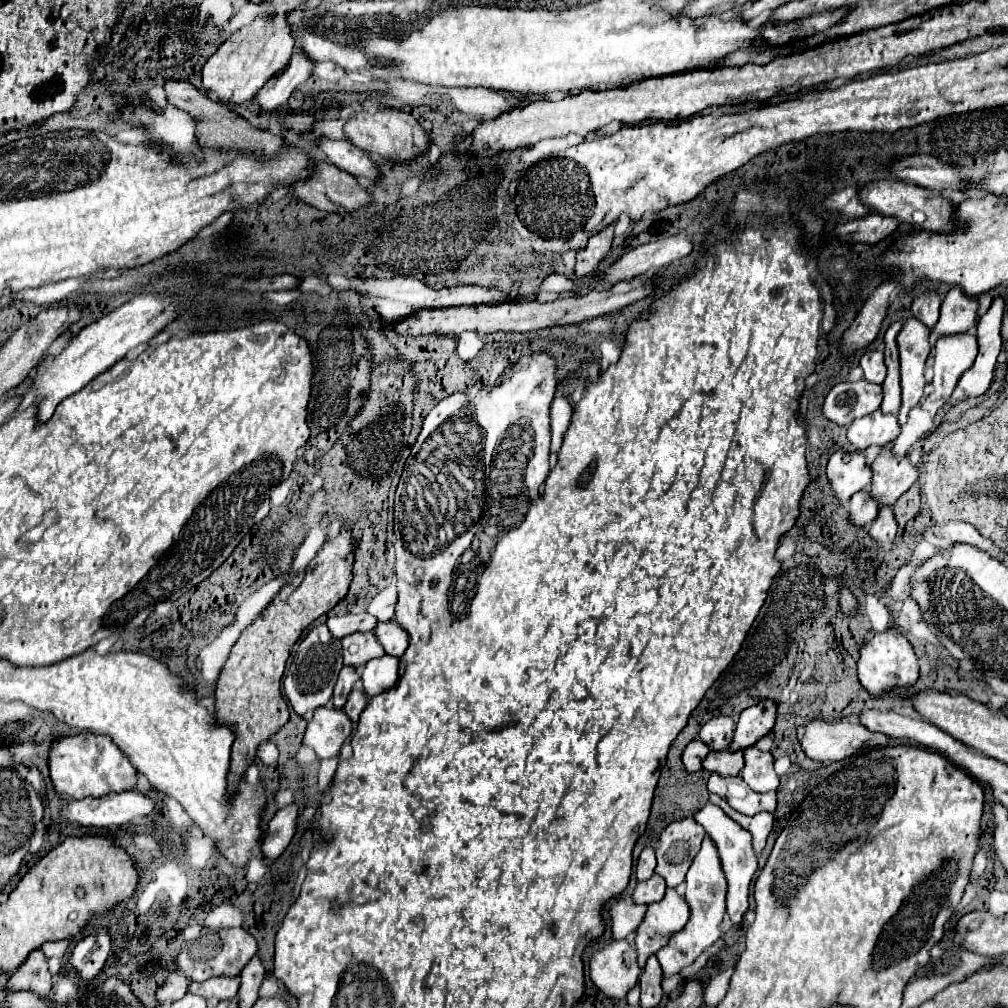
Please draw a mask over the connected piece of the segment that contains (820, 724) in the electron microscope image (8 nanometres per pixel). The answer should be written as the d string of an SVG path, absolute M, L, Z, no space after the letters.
M814 719L800 729L802 751L806 753L806 757L820 763L842 761L860 749L886 745L888 741L890 739L886 735L872 733L866 727L848 721L828 723Z

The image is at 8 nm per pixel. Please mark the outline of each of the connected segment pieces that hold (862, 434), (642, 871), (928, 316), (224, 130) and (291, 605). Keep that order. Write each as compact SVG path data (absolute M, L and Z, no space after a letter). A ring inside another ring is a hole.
M880 409L862 417L862 419L856 419L850 429L848 429L848 441L864 451L868 449L870 445L878 445L878 447L884 447L888 445L890 441L894 441L900 433L900 425L898 425L898 419L896 415L884 415Z
M646 847L646 849L640 853L638 863L636 863L636 877L638 877L638 881L650 879L652 873L654 873L654 867L656 867L654 849L652 849L652 847Z
M928 291L920 297L916 297L912 301L912 315L918 317L926 327L934 327L936 321L938 321L938 313L940 313L940 295L934 293L934 291Z
M166 81L166 95L168 95L168 103L182 109L182 111L188 111L190 115L198 117L200 123L196 127L196 135L198 139L202 141L202 145L206 147L224 147L224 149L240 149L240 151L246 151L246 153L266 153L268 155L274 155L282 149L282 139L268 133L268 131L260 131L260 129L254 129L246 119L238 117L236 113L232 113L228 107L212 101L210 97L206 97L204 91L198 91L192 83L188 81Z
M346 525L334 537L326 539L308 567L302 573L296 573L294 579L274 595L264 611L242 631L234 643L216 685L218 723L232 727L236 733L236 741L232 745L230 789L232 785L238 785L238 777L242 777L248 765L254 761L258 745L270 739L288 721L288 705L282 699L280 681L290 657L290 647L300 639L302 631L314 619L328 613L348 593L352 583L354 551L356 539L350 525Z

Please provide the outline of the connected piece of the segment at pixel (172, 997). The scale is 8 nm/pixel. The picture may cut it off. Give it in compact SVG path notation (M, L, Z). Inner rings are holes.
M178 971L170 973L170 977L164 981L164 985L156 991L158 1003L178 1001L182 995L188 993L188 985L190 985L190 979L184 973L178 973Z

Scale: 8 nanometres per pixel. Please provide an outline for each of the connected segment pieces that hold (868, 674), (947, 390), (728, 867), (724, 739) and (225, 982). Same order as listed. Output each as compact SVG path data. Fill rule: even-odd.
M888 627L882 633L874 633L874 637L860 645L858 659L858 679L872 693L880 695L886 687L908 687L918 681L918 659L910 645L910 641L896 629Z
M958 333L950 337L940 337L936 341L936 357L934 357L934 393L930 393L922 407L936 415L936 411L950 399L954 387L966 369L972 367L978 355L976 335Z
M706 803L702 807L702 811L698 811L694 815L694 821L698 825L704 827L706 835L714 841L720 861L722 861L722 871L726 875L728 881L728 895L726 895L726 913L732 919L732 923L740 923L742 915L748 909L748 893L750 893L750 881L758 869L758 859L752 851L752 837L750 833L746 833L746 829L742 829L740 825L734 825L734 821L730 821L730 817L726 817L722 813L722 809L716 809L712 803Z
M724 715L714 717L700 729L700 739L712 751L724 751L724 749L728 749L730 741L732 741L734 727L736 727L736 723L732 721L732 717L724 717Z
M240 975L238 977L214 977L202 983L192 983L190 993L200 995L204 999L232 999L238 995L240 987Z

